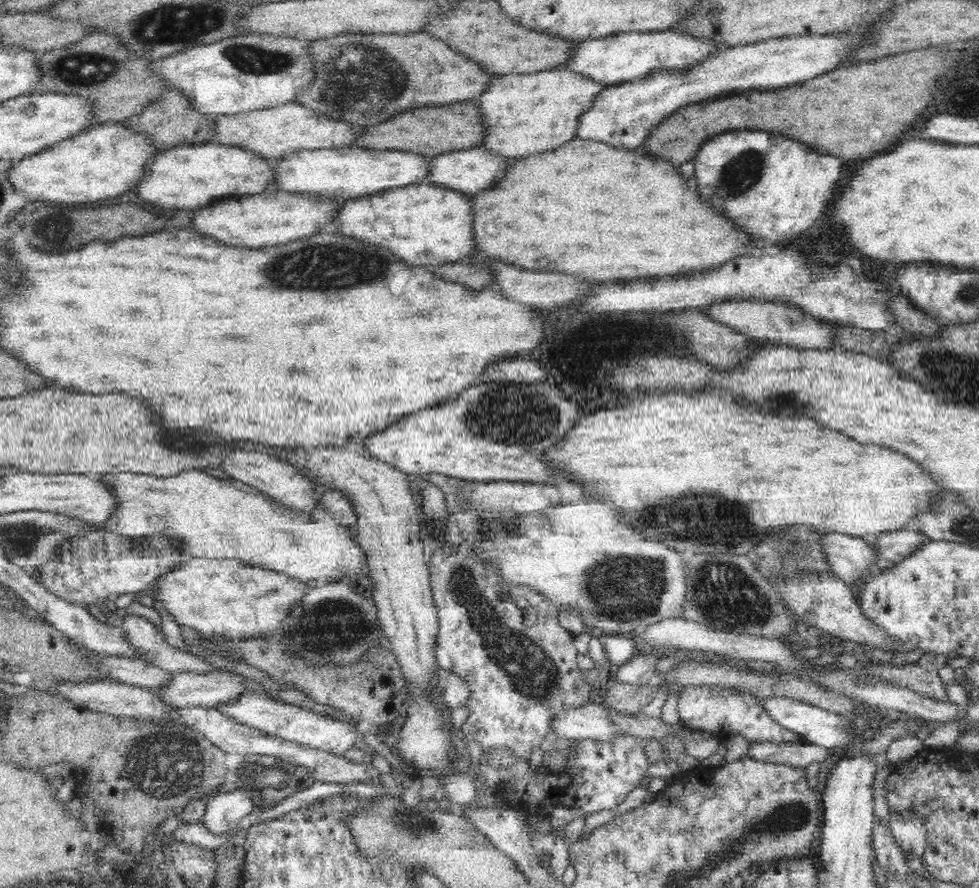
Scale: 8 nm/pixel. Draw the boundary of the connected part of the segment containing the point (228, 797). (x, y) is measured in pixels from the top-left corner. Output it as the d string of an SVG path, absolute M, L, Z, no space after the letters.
M237 788L211 798L201 823L217 837L236 828L239 820L255 810L254 793L250 789Z

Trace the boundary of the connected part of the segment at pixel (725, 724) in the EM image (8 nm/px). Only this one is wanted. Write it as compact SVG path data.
M687 684L679 692L679 712L681 724L692 731L716 734L734 733L744 736L752 742L804 742L798 733L785 728L765 709L765 702L758 700L751 693L730 685Z

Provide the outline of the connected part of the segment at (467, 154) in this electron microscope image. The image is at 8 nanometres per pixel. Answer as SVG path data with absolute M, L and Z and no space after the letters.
M484 146L460 152L446 152L446 154L432 157L432 174L427 177L427 180L430 183L444 185L444 187L456 189L472 196L500 186L500 182L504 178L508 178L508 168L512 168L515 160L515 157L496 153Z

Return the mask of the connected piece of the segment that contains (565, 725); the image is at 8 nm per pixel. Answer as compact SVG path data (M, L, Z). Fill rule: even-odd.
M592 702L582 705L582 708L568 708L566 712L558 712L550 722L550 729L564 740L612 740L618 733L608 717L607 708Z

